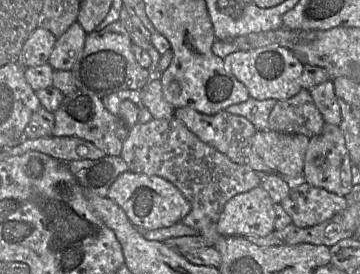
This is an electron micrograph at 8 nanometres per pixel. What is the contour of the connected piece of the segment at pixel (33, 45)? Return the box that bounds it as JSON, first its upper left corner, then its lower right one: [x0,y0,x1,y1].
[18,27,56,68]

